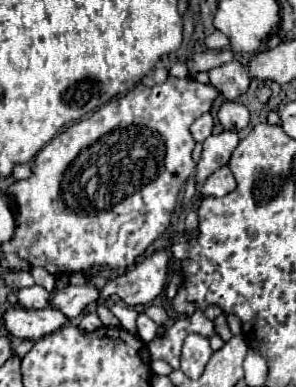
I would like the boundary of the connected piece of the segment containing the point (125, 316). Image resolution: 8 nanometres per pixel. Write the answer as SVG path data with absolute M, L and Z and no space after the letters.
M109 302L106 306L117 316L123 329L127 329L130 333L137 334L136 319L138 313L134 311L133 308L121 303L109 305Z

